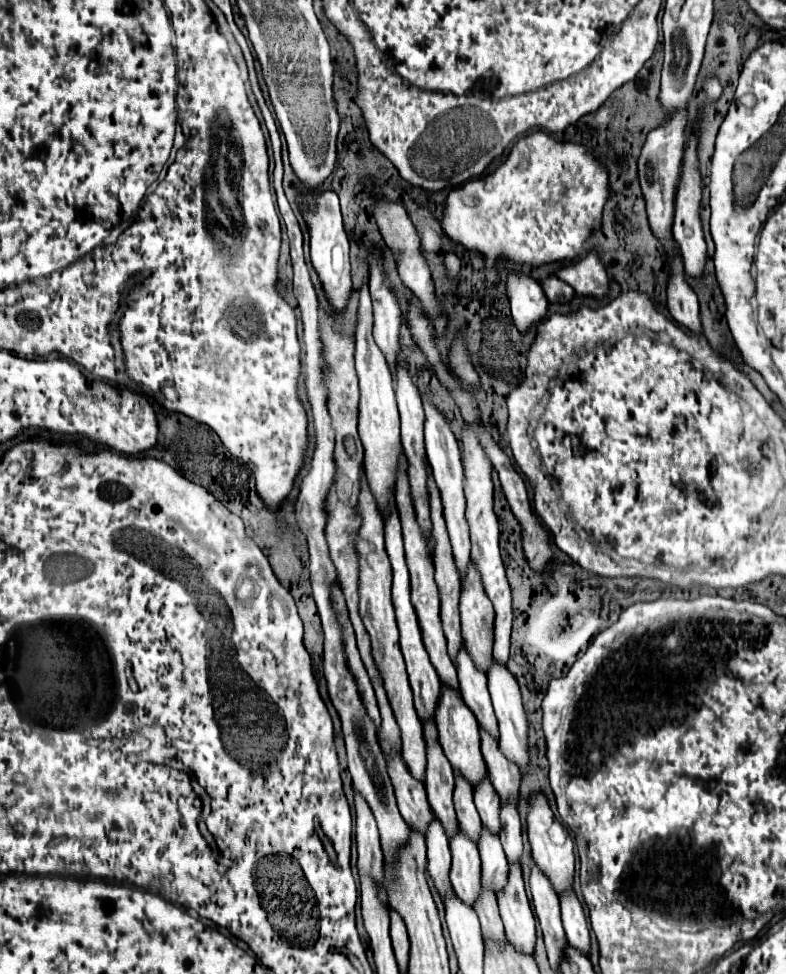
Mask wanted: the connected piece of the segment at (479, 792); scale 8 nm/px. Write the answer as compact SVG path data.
M484 779L474 789L474 803L482 817L482 825L498 835L500 827L502 827L500 825L500 799L498 799L498 793L494 791L490 779Z

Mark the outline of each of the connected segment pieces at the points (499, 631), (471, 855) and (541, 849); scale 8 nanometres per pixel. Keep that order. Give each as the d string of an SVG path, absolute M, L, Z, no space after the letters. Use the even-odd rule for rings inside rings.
M466 425L466 431L462 435L462 463L464 463L464 491L468 499L466 507L466 519L470 523L470 539L472 539L472 563L476 571L480 573L484 593L494 605L496 611L496 627L494 627L494 659L500 665L506 665L510 659L510 627L512 627L512 599L510 599L510 585L504 573L504 563L498 549L498 519L492 511L492 463L486 461L486 453L482 451L482 445L478 443L478 435L474 427Z
M458 829L458 835L450 841L452 851L452 869L450 869L450 881L454 885L456 895L462 903L468 907L474 907L474 903L480 897L480 859L478 859L478 847L462 835Z
M534 795L530 805L532 807L528 813L528 837L530 837L530 845L532 845L534 863L548 877L556 895L560 895L562 891L568 891L574 881L574 841L570 839L566 827L550 811L546 797Z

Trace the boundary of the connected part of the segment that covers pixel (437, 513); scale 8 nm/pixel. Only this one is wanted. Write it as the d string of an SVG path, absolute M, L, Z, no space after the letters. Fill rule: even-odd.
M428 479L428 491L430 491L430 513L432 513L432 535L436 541L436 549L434 549L434 569L436 569L436 585L438 585L438 593L440 593L440 619L442 619L442 627L444 627L444 635L448 641L448 655L456 665L456 655L462 647L462 633L460 633L460 611L458 611L458 599L460 599L460 579L456 575L456 567L454 567L454 559L452 559L452 547L448 541L448 533L446 533L446 523L444 523L444 515L442 515L442 501L438 495L438 487L434 483L434 479Z

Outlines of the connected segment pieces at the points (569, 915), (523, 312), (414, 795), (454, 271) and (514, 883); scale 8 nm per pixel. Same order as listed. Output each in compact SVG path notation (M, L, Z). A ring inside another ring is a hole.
M574 891L560 895L560 907L562 907L562 923L568 937L570 947L578 949L586 957L590 955L590 931L586 925L586 917L582 911L582 905Z
M510 273L506 279L506 289L512 307L512 321L524 335L546 317L548 299L536 281L522 273Z
M384 753L384 757L386 757L388 771L390 771L390 777L394 783L398 809L400 809L404 821L410 825L410 829L426 835L426 827L432 821L432 809L426 799L426 789L422 787L422 783L418 783L416 779L410 777L400 755L394 755L394 759L392 759L392 755Z
M446 253L444 263L446 263L446 269L448 269L448 277L456 279L458 273L460 273L460 259L454 253Z
M510 865L508 885L498 893L500 917L506 927L506 937L518 953L534 955L536 947L536 917L526 897L520 867Z

